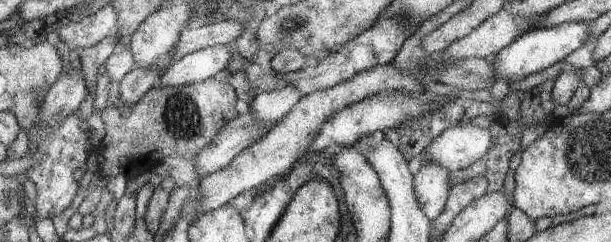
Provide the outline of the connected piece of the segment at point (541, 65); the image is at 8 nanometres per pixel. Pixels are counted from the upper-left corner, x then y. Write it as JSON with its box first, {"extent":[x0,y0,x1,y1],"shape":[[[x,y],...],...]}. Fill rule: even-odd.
{"extent":[492,22,591,83],"shape":[[[566,22],[558,26],[548,28],[536,28],[516,38],[512,44],[506,46],[496,54],[496,60],[492,64],[494,81],[498,78],[506,78],[508,83],[522,81],[529,75],[540,73],[565,58],[572,52],[580,49],[591,34],[589,34],[590,22]]]}

